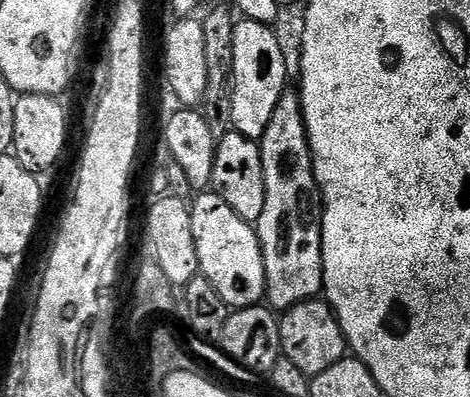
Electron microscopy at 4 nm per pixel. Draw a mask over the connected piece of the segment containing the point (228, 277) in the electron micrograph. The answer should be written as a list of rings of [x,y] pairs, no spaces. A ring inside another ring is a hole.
[[[201,192],[191,202],[191,228],[195,232],[195,248],[199,252],[200,273],[219,292],[221,299],[233,310],[256,306],[265,297],[265,265],[254,223],[243,220],[223,200],[212,192]]]

